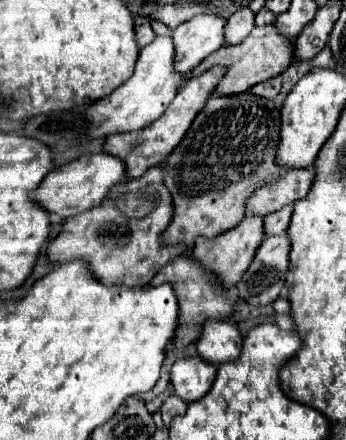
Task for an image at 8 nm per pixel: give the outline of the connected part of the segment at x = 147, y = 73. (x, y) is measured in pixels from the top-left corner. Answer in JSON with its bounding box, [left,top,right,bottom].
[84,36,182,140]

